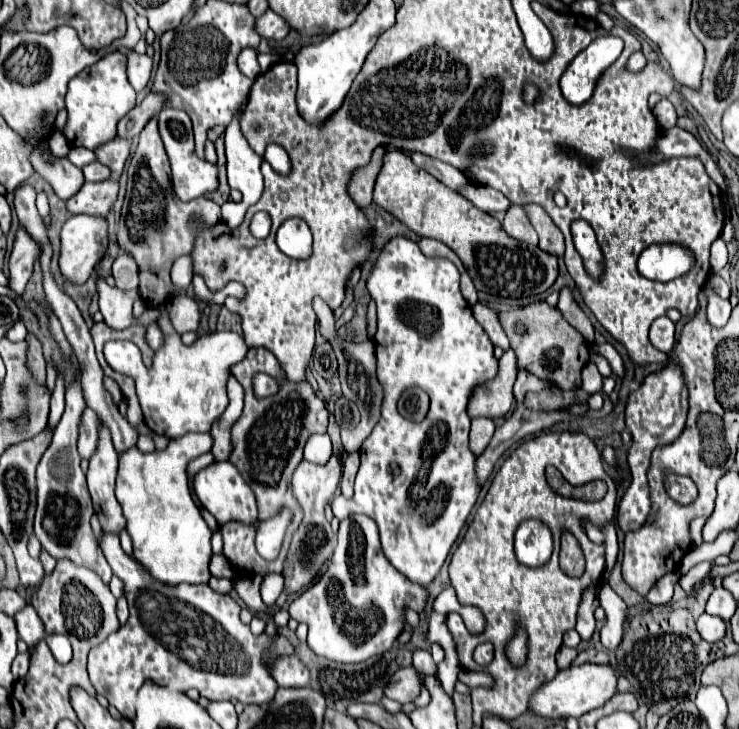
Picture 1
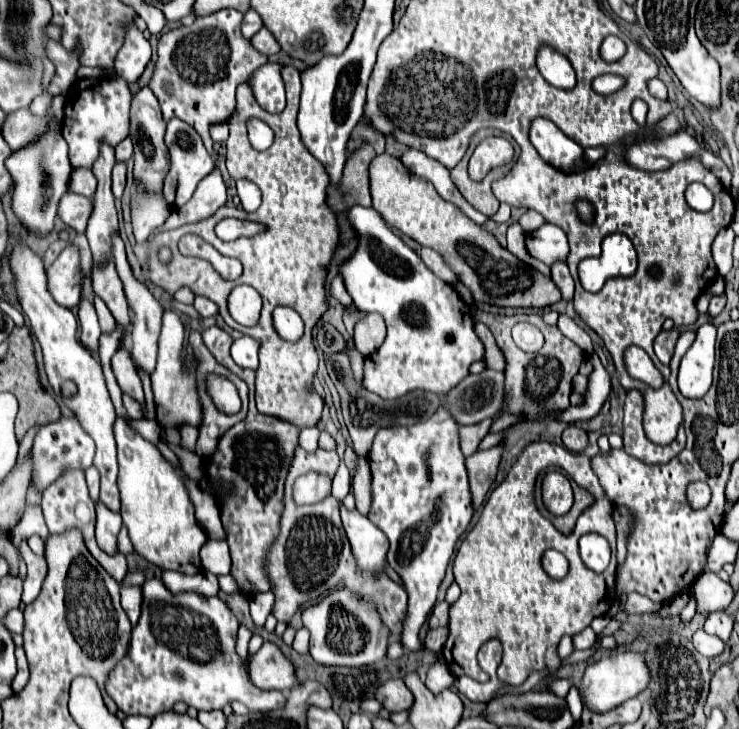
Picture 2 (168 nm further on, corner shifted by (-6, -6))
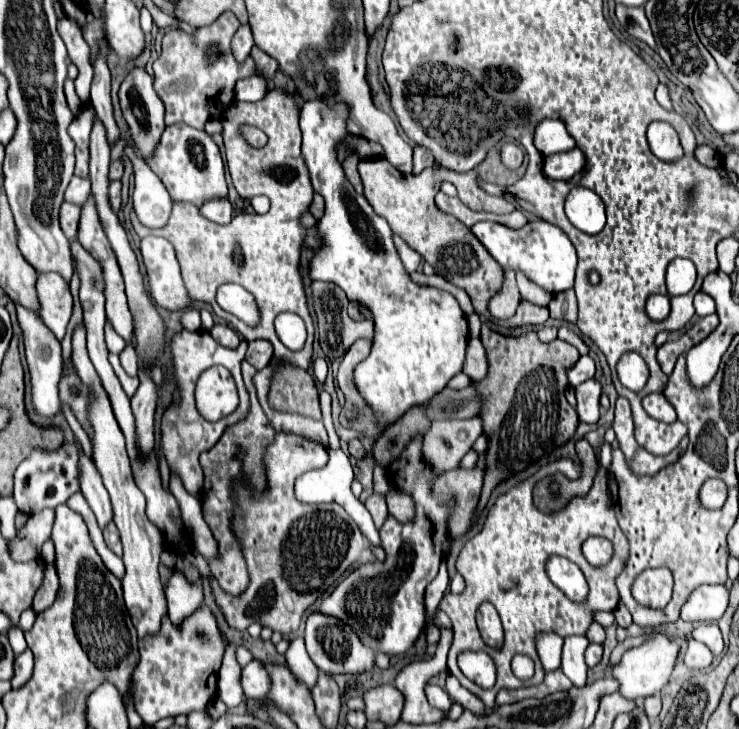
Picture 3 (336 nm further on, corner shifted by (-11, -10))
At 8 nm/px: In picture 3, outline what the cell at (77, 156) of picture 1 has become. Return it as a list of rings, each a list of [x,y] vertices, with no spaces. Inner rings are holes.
[[[100,56],[98,64],[94,64],[90,102],[96,108],[96,116],[102,120],[104,128],[108,130],[108,144],[114,146],[120,140],[120,128],[114,120],[114,108],[112,108],[112,100],[110,100],[110,70],[104,62],[104,56]]]

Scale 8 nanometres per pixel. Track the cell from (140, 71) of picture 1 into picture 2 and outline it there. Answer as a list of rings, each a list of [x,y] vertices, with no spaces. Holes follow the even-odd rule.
[[[125,24],[125,42],[115,58],[115,72],[127,82],[135,82],[143,74],[149,60],[151,46],[143,32],[135,24]]]

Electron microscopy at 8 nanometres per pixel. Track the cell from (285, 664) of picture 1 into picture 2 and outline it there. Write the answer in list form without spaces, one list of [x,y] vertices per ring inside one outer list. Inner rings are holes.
[[[271,642],[249,658],[249,678],[259,690],[289,690],[297,682],[291,662]]]

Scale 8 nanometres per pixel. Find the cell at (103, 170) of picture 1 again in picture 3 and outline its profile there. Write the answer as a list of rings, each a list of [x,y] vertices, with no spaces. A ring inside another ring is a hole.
[[[74,176],[74,178],[70,180],[70,184],[68,184],[68,188],[66,188],[64,200],[82,206],[84,200],[88,200],[88,196],[90,196],[90,180],[88,180],[88,178],[78,178],[78,176]]]

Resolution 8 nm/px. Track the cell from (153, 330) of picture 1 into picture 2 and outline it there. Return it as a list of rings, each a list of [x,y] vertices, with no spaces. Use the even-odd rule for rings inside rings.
[[[115,232],[111,236],[111,248],[113,248],[113,262],[117,266],[117,272],[119,272],[119,278],[123,282],[123,290],[125,290],[125,296],[127,296],[127,304],[129,304],[129,310],[131,310],[131,356],[137,364],[139,370],[147,372],[147,374],[153,374],[153,368],[155,368],[155,358],[157,358],[157,340],[159,340],[159,332],[161,332],[161,316],[163,316],[163,308],[161,304],[155,300],[155,296],[151,294],[151,290],[133,276],[133,270],[127,262],[127,256],[125,256],[125,246],[123,246],[123,240],[119,236],[119,232]]]

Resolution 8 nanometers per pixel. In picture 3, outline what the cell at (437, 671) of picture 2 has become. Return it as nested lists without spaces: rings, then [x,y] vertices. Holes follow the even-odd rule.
[[[428,684],[428,686],[426,686],[426,696],[428,696],[428,702],[430,702],[432,706],[440,708],[440,710],[448,710],[448,708],[452,706],[452,700],[450,700],[448,692],[442,690],[440,686]]]

